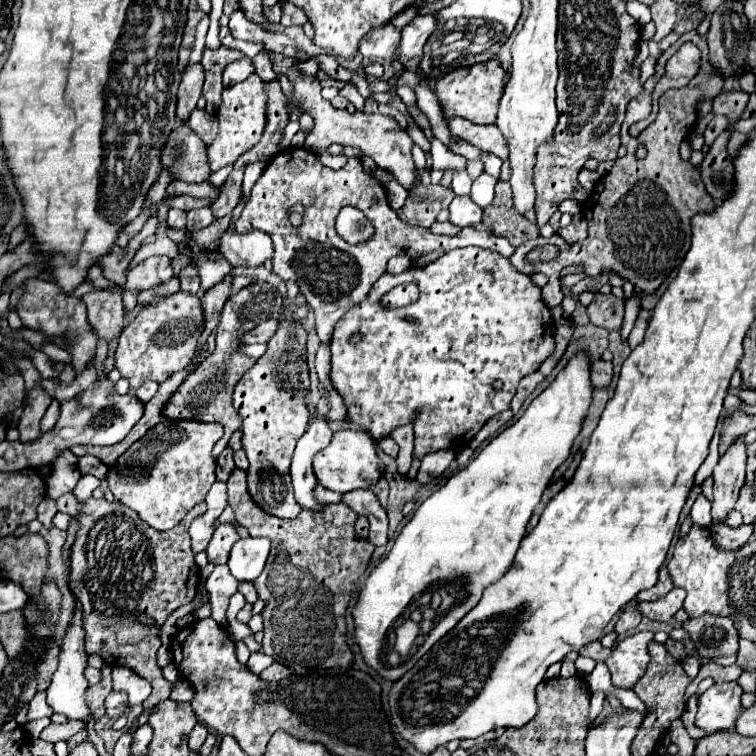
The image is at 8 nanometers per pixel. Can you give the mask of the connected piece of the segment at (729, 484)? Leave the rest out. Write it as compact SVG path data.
M744 436L736 438L728 446L726 454L720 456L720 462L714 468L714 502L712 518L714 522L724 522L728 512L734 508L740 488L744 486L746 472L746 442Z

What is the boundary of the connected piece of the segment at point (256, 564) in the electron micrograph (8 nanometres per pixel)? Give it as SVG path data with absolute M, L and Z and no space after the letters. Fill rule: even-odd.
M240 538L232 546L232 552L228 558L230 574L240 582L242 580L246 580L246 582L256 580L266 566L268 552L270 552L268 538L246 538L246 540Z

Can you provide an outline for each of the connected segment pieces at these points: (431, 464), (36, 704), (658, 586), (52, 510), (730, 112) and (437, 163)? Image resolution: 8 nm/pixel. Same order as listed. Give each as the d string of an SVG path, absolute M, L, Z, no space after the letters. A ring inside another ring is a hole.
M436 450L436 452L426 454L422 458L422 466L418 470L416 480L422 482L422 484L426 484L426 482L438 478L450 466L450 462L454 460L454 456L456 456L454 450Z
M38 690L38 692L36 692L36 696L34 696L32 702L30 702L28 716L30 716L30 720L44 718L44 716L52 716L50 706L46 704L46 690Z
M662 566L662 568L660 568L660 578L658 578L658 582L656 582L652 588L642 590L642 592L636 596L636 600L638 600L638 602L658 600L658 598L666 596L672 588L674 588L674 586L672 586L672 580L670 580L670 576L668 576L668 570L666 570L666 566Z
M40 504L38 506L38 520L44 524L44 528L52 528L52 518L58 512L56 504Z
M732 90L732 92L720 92L714 98L714 114L726 114L732 124L740 118L748 104L748 94L742 90Z
M432 138L430 154L432 154L432 168L434 170L452 170L452 172L466 170L466 158L448 150L448 146L444 146L438 138Z

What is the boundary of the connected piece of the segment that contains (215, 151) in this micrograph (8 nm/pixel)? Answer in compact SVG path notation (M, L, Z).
M250 74L244 82L224 88L222 104L216 110L216 118L220 122L220 134L208 146L208 164L212 172L220 170L226 164L234 164L240 154L258 144L266 126L266 94L262 88L262 78L258 74Z

